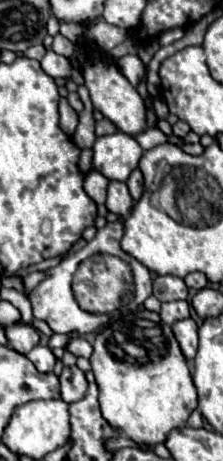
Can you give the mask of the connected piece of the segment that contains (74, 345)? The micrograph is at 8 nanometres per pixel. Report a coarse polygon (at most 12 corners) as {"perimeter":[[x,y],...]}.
{"perimeter":[[70,336],[66,350],[90,358],[92,346],[82,336]]}

